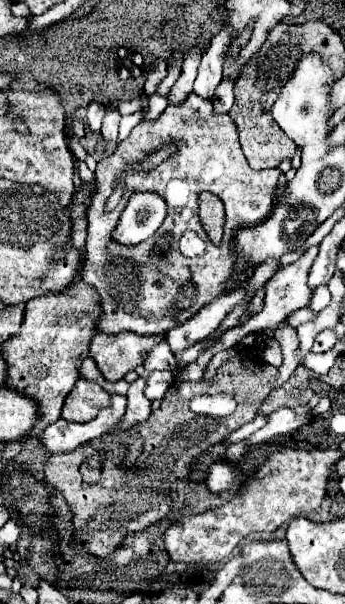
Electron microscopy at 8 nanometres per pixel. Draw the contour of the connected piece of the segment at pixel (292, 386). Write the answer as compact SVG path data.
M299 366L291 378L277 390L273 390L265 400L263 404L259 406L257 414L259 416L269 416L271 412L287 406L287 408L297 408L297 406L305 406L311 396L315 394L313 388L311 388L311 380L313 380L313 372Z

